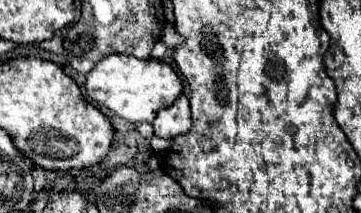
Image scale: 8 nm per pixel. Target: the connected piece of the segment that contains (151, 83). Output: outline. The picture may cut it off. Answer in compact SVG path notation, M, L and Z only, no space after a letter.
M110 54L86 74L86 94L128 122L152 124L156 112L168 108L182 94L182 80L176 76L174 68L162 60L140 60L128 54Z

